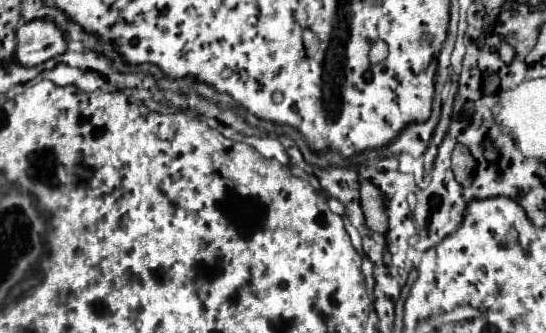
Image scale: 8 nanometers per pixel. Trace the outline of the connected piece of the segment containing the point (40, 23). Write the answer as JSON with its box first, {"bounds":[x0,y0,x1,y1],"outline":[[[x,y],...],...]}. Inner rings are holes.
{"bounds":[16,19,68,67],"outline":[[[34,19],[24,23],[22,27],[18,27],[16,37],[16,61],[20,61],[24,67],[40,65],[62,55],[68,49],[64,31],[50,19]]]}

